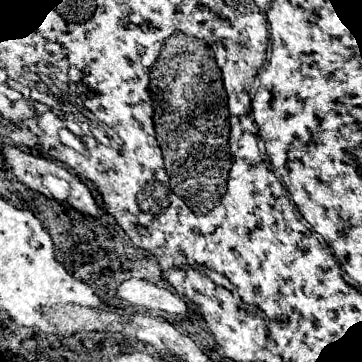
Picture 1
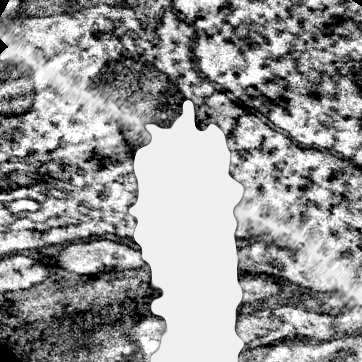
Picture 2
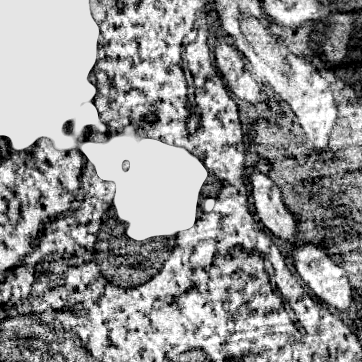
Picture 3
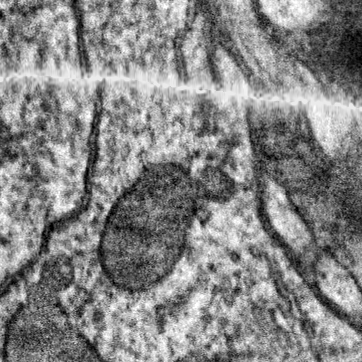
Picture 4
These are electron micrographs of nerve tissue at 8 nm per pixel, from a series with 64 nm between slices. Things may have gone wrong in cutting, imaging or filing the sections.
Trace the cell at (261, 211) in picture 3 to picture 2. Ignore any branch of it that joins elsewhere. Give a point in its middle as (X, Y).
(97, 256)

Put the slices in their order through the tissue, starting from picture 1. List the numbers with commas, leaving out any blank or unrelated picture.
1, 2, 4, 3

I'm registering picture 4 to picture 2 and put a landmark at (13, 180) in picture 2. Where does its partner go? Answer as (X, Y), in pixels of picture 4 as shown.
(263, 340)

